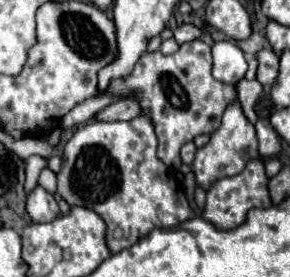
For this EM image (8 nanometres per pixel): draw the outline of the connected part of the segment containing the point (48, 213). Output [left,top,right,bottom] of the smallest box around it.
[27,185,59,223]

